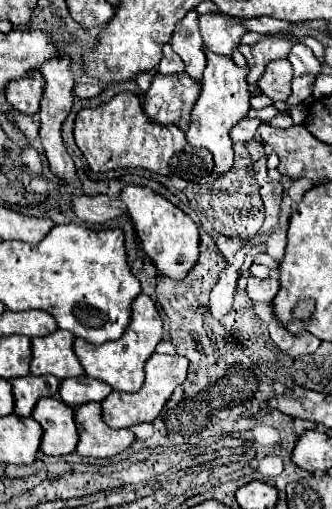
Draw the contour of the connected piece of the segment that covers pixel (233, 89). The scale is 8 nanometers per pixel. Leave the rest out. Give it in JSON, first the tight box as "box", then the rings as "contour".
{"box":[187,49,249,175],"contour":[[[203,49],[207,55],[207,67],[203,71],[203,89],[197,99],[197,105],[191,113],[191,125],[187,131],[187,141],[193,147],[205,147],[213,153],[215,169],[213,173],[223,175],[231,169],[233,165],[233,147],[231,147],[231,137],[229,131],[235,123],[239,123],[243,117],[247,117],[249,111],[249,83],[245,81],[249,69],[247,67],[237,67],[231,57],[227,55],[215,55],[213,51]]]}

